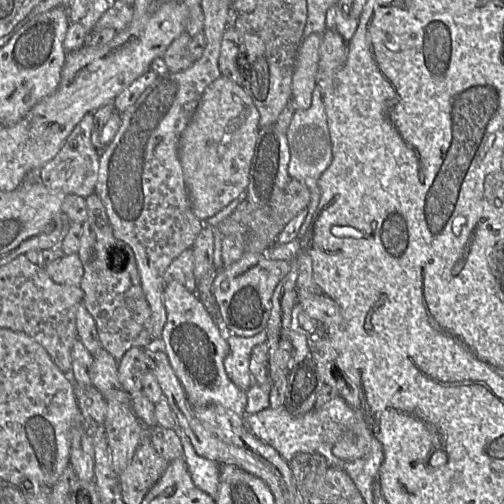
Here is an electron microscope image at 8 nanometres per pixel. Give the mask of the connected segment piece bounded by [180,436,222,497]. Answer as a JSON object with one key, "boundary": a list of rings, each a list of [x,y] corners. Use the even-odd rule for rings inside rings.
{"boundary":[[[180,436],[180,439],[183,446],[183,458],[195,486],[207,494],[216,497],[219,489],[222,464],[204,456],[196,455],[188,439],[185,436]]]}

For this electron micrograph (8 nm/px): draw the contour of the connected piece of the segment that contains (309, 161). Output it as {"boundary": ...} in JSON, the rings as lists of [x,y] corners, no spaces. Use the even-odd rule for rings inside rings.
{"boundary":[[[316,86],[312,92],[310,107],[306,110],[296,110],[294,112],[285,133],[290,151],[288,174],[292,180],[304,183],[310,191],[319,189],[317,184],[319,177],[332,161],[329,127],[322,97],[322,88]]]}

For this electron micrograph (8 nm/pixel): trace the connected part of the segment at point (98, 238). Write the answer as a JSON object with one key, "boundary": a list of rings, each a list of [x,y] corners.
{"boundary":[[[93,194],[87,196],[85,200],[88,216],[82,223],[80,247],[77,252],[84,269],[79,284],[84,293],[82,303],[95,320],[98,338],[103,349],[114,359],[119,360],[131,348],[148,347],[154,341],[152,338],[151,309],[142,289],[132,249],[114,237],[113,229],[100,198]]]}

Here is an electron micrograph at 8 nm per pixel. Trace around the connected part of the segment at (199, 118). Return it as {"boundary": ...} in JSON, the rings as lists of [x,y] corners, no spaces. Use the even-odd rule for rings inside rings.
{"boundary":[[[224,76],[214,80],[203,91],[178,142],[185,186],[191,210],[197,219],[206,221],[244,195],[260,128],[259,117],[257,108],[243,88]]]}

